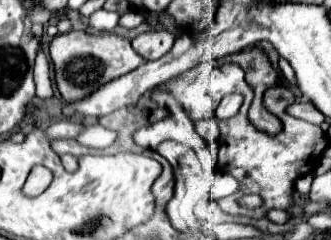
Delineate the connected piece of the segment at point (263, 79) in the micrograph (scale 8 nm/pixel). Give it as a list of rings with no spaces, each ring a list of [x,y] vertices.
[[[247,48],[241,52],[235,52],[231,56],[219,58],[213,64],[225,64],[225,62],[235,62],[245,70],[245,80],[251,84],[253,92],[265,92],[271,86],[279,84],[279,76],[269,62],[267,54],[261,48]]]

